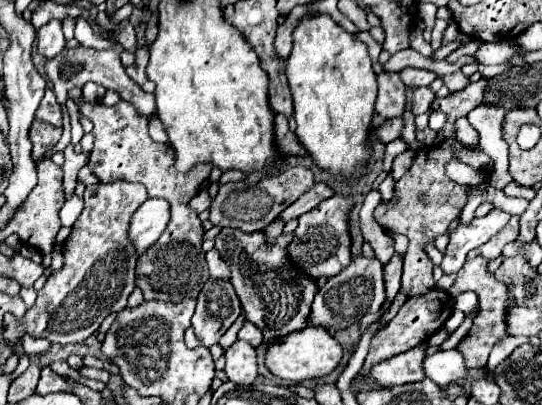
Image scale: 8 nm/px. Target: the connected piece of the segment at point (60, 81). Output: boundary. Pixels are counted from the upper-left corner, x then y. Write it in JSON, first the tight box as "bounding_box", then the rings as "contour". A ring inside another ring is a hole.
{"bounding_box":[45,45,155,119],"contour":[[[113,45],[109,49],[103,49],[103,51],[95,51],[95,49],[87,49],[87,47],[77,47],[77,49],[65,49],[63,53],[55,55],[55,59],[47,59],[45,61],[45,73],[47,73],[49,81],[53,83],[53,91],[55,91],[57,99],[59,99],[59,103],[63,105],[65,95],[67,95],[69,89],[83,87],[87,81],[99,81],[99,85],[103,85],[105,89],[117,91],[123,101],[131,103],[139,111],[139,115],[151,119],[155,115],[155,99],[153,99],[153,93],[145,93],[125,73],[125,67],[119,61],[119,53],[121,53],[121,47],[119,45]]]}

